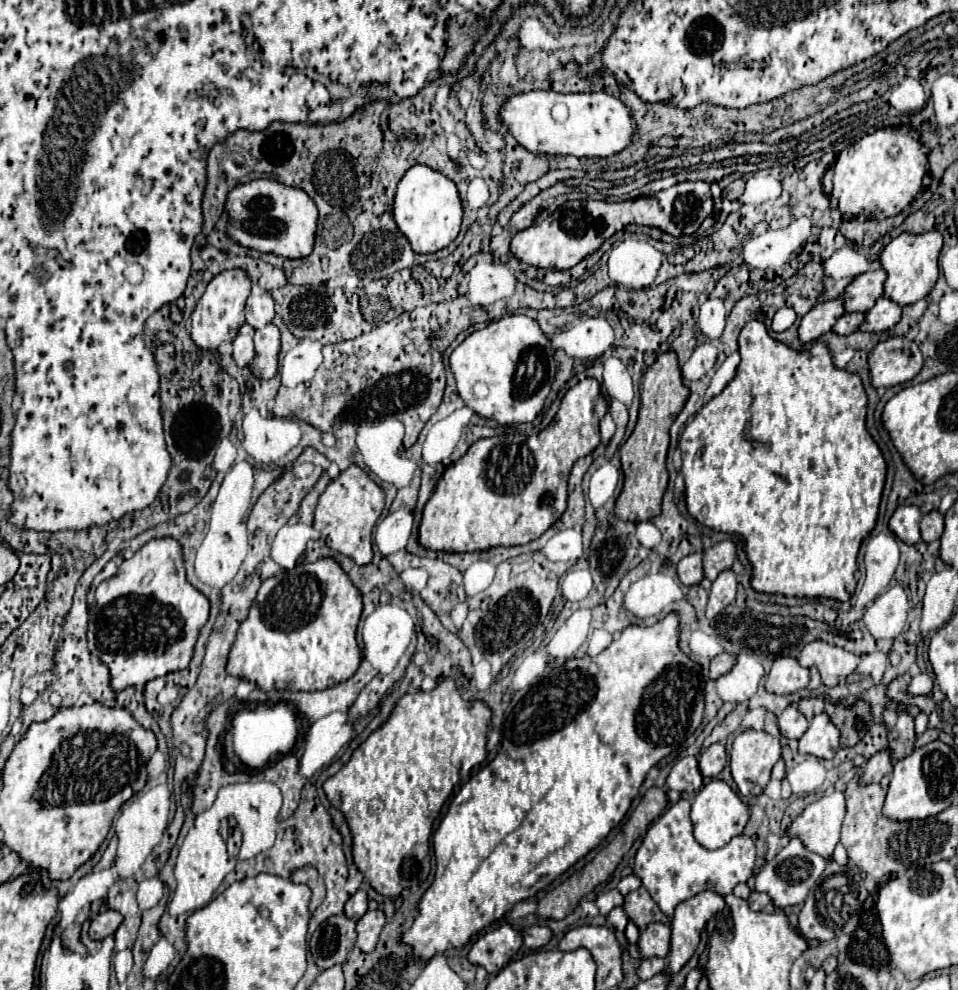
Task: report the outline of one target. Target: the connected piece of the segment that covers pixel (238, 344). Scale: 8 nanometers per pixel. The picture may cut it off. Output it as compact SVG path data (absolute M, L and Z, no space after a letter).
M244 324L240 330L238 330L238 336L236 336L236 340L232 342L232 346L234 346L234 360L236 360L236 364L242 368L242 366L248 366L250 362L252 362L252 358L254 358L254 328L252 326L248 326L248 324Z

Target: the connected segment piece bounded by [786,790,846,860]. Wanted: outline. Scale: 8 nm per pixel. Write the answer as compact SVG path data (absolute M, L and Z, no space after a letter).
M828 790L824 798L806 806L804 812L792 820L786 832L790 838L800 838L806 850L830 860L834 846L840 840L844 816L844 794Z

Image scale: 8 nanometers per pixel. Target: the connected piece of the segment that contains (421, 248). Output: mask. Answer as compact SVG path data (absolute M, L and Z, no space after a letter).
M412 166L396 188L394 220L402 234L410 240L412 250L418 254L434 254L442 248L448 248L460 232L462 214L464 208L456 184L442 172L432 170L428 166Z

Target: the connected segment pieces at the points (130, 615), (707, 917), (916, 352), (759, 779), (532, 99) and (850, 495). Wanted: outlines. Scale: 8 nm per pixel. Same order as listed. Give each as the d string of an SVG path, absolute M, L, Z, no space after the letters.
M174 538L150 540L132 558L120 564L116 576L104 580L96 588L94 606L90 608L88 648L92 656L108 664L112 676L110 684L114 690L124 690L128 686L144 686L158 676L184 670L190 664L198 634L208 622L208 616L210 600L186 580L180 544Z
M700 892L676 906L672 920L672 942L668 956L668 972L678 974L680 968L692 958L700 944L700 934L706 924L724 910L726 902L716 892Z
M894 336L880 342L868 354L868 364L872 386L890 388L896 384L910 382L922 370L924 358L916 342Z
M744 730L742 734L738 734L732 742L730 768L740 794L760 796L770 780L770 770L778 760L778 738L756 730Z
M534 90L508 98L502 106L502 126L530 152L570 154L570 156L598 156L608 158L632 144L636 122L628 106L606 92L588 94L560 94Z
M764 326L756 328L756 330L742 328L738 342L740 342L742 362L738 366L736 378L724 388L722 394L714 396L708 404L702 406L702 410L696 414L696 418L684 426L684 432L680 436L678 448L682 458L681 473L686 480L684 499L688 514L716 532L738 534L745 544L744 550L752 562L752 568L754 568L754 576L752 576L754 590L768 592L768 594L786 594L786 596L810 596L810 598L824 596L824 598L834 598L840 602L850 600L850 596L854 594L854 588L856 588L854 570L858 570L858 562L856 562L858 550L860 550L862 540L872 532L872 528L876 524L878 506L880 506L884 480L886 480L884 456L882 456L878 444L872 440L872 436L866 430L868 398L866 398L866 392L862 386L862 380L854 372L836 368L832 362L830 348L824 342L816 342L810 350L796 352L788 344L774 340L766 332Z

